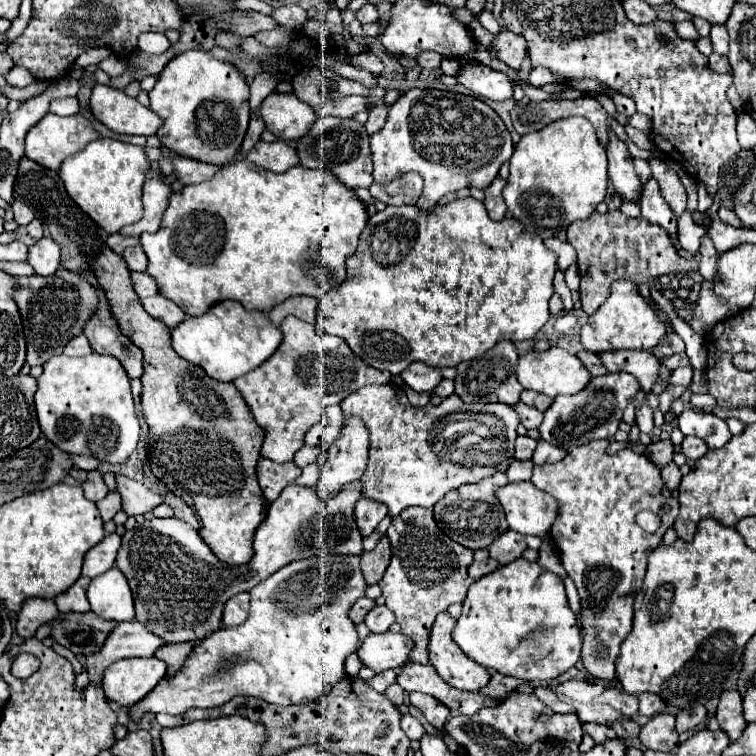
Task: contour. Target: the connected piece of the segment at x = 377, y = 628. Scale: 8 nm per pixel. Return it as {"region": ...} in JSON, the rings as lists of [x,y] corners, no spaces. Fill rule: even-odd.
{"region":[[[373,607],[365,617],[365,625],[369,627],[371,633],[387,631],[393,621],[395,621],[395,615],[387,607]]]}

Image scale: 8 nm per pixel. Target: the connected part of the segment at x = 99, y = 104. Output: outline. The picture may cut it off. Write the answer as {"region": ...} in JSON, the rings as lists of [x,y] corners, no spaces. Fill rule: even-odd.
{"region":[[[95,85],[91,95],[93,115],[119,135],[155,135],[161,127],[161,117],[143,107],[137,99],[109,85]]]}

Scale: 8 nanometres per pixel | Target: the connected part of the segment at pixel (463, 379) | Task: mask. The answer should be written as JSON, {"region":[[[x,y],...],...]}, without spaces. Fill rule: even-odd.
{"region":[[[499,341],[493,349],[483,353],[479,359],[471,359],[467,363],[459,363],[457,377],[455,377],[455,393],[465,403],[505,403],[515,405],[519,403],[519,393],[523,391],[521,383],[515,375],[517,363],[517,349],[511,341]]]}

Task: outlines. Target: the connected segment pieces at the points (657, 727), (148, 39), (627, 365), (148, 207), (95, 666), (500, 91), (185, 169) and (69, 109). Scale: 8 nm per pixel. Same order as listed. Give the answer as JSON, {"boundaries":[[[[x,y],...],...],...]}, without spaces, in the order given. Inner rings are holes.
{"boundaries":[[[[657,713],[657,715],[653,715],[647,721],[647,725],[641,727],[639,739],[647,749],[673,751],[675,745],[677,745],[675,715],[673,713]]],[[[141,33],[139,35],[139,49],[147,55],[155,55],[155,53],[163,53],[165,49],[169,49],[169,39],[163,33]]],[[[601,351],[597,353],[607,371],[631,371],[643,391],[651,391],[659,375],[659,361],[649,351]]],[[[149,169],[147,171],[147,181],[143,185],[143,207],[145,207],[145,215],[139,223],[127,225],[121,229],[123,235],[133,235],[139,237],[141,233],[155,233],[161,225],[161,217],[163,211],[167,209],[169,203],[169,195],[173,193],[171,185],[161,181],[157,177],[157,171]]],[[[119,623],[95,655],[85,655],[89,683],[99,687],[105,669],[123,657],[151,657],[157,647],[165,645],[157,635],[151,635],[141,623]]],[[[479,63],[461,65],[457,73],[457,83],[467,87],[473,95],[491,101],[505,101],[513,95],[513,83],[505,73]]],[[[175,157],[171,159],[175,165],[175,175],[179,181],[183,181],[185,185],[191,183],[201,183],[211,179],[221,167],[213,165],[213,163],[203,163],[203,161],[195,161],[189,157]]],[[[77,97],[53,99],[51,101],[51,113],[55,113],[55,115],[77,115],[79,113],[79,101],[77,101]]]]}

